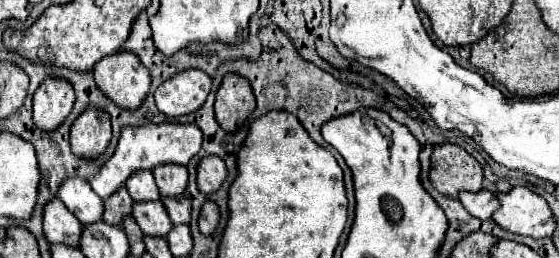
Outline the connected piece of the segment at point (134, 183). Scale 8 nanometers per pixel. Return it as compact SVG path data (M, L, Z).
M140 172L140 176L132 176L132 180L128 180L126 188L134 202L148 202L148 200L160 198L152 172Z

